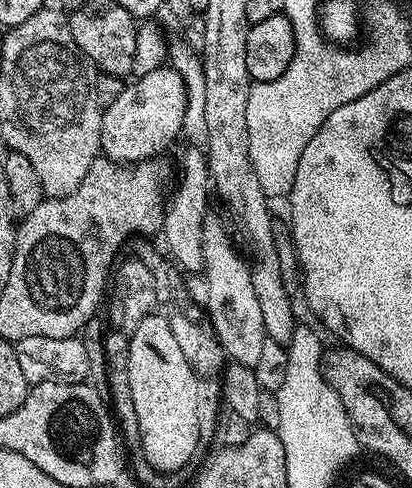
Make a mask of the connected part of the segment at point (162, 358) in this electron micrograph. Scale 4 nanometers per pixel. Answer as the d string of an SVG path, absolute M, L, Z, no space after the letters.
M152 313L139 321L137 334L131 337L127 348L131 401L135 401L135 417L139 417L143 457L147 457L156 471L184 472L193 454L199 451L195 398L198 378L183 358L171 334L168 318L159 314Z

